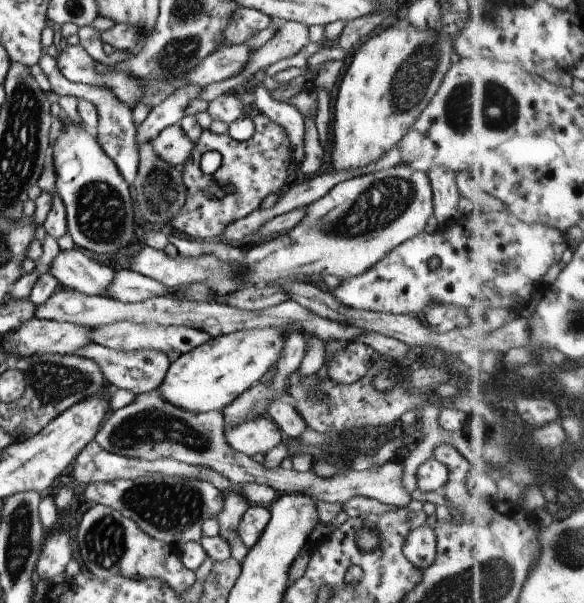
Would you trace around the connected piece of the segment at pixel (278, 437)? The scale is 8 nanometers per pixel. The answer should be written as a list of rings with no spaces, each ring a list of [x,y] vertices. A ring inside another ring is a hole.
[[[259,416],[255,420],[245,420],[233,428],[224,428],[227,444],[241,454],[255,456],[267,454],[279,443],[285,442],[285,435],[269,416]]]

